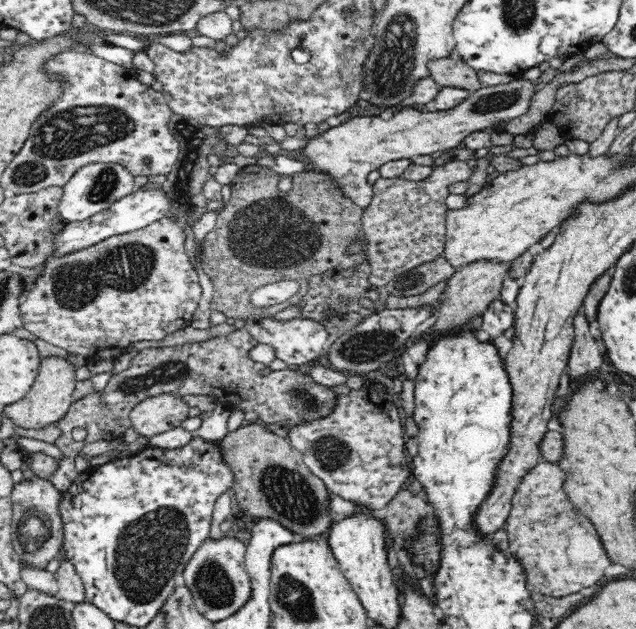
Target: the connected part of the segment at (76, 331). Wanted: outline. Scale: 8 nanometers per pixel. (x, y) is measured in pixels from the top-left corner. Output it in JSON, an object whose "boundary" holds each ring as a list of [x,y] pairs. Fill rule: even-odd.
{"boundary":[[[168,217],[122,235],[114,235],[92,248],[52,258],[45,273],[32,285],[20,303],[24,329],[34,333],[69,354],[84,355],[88,360],[107,359],[115,362],[128,353],[136,341],[160,341],[168,333],[186,327],[199,307],[203,293],[195,268],[190,264],[184,248],[184,228]]]}

